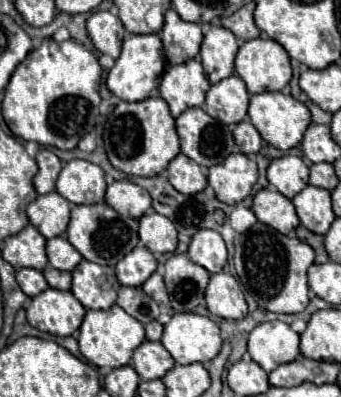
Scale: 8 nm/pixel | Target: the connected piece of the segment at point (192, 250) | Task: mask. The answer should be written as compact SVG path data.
M198 230L190 242L188 258L200 266L204 266L210 274L222 272L228 252L222 236L216 230Z

